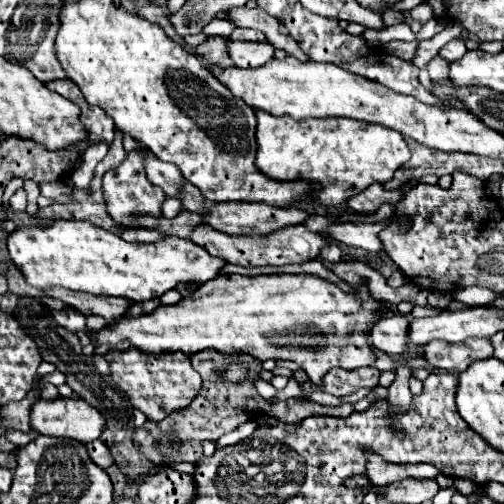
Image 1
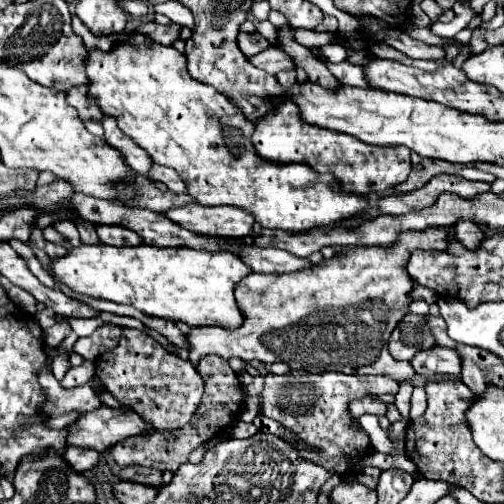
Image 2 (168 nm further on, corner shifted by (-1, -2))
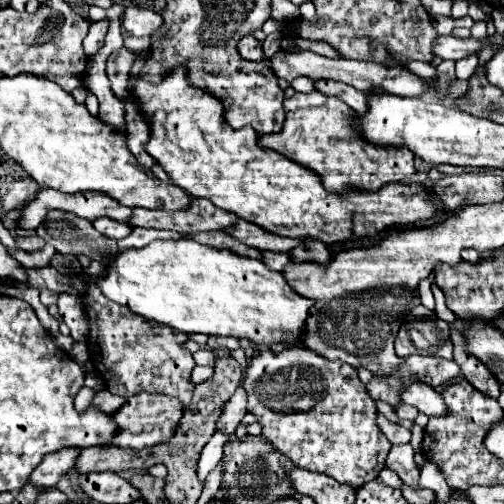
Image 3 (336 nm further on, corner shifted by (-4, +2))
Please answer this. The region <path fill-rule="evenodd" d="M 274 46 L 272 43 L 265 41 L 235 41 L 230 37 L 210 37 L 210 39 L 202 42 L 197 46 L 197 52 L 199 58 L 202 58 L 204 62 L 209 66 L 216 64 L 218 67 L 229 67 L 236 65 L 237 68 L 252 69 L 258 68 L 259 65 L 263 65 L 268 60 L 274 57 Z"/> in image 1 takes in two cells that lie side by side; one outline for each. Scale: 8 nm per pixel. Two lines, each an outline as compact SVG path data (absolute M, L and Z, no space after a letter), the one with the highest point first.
M220 35L210 37L210 39L202 42L197 46L199 58L202 58L208 66L212 64L224 68L233 66L232 60L230 60L230 57L227 57L226 40L226 37Z
M230 37L226 40L227 57L230 57L237 68L258 68L274 57L274 46L265 41L235 41Z

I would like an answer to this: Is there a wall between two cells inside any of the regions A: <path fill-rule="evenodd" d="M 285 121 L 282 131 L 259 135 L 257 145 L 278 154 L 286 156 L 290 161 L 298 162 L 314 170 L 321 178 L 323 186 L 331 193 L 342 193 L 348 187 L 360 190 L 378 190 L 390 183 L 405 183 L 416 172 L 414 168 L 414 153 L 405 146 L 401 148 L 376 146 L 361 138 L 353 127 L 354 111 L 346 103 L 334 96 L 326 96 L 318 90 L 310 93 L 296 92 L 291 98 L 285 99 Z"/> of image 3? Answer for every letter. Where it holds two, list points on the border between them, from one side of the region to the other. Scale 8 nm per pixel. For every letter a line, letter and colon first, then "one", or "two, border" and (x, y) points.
A: one

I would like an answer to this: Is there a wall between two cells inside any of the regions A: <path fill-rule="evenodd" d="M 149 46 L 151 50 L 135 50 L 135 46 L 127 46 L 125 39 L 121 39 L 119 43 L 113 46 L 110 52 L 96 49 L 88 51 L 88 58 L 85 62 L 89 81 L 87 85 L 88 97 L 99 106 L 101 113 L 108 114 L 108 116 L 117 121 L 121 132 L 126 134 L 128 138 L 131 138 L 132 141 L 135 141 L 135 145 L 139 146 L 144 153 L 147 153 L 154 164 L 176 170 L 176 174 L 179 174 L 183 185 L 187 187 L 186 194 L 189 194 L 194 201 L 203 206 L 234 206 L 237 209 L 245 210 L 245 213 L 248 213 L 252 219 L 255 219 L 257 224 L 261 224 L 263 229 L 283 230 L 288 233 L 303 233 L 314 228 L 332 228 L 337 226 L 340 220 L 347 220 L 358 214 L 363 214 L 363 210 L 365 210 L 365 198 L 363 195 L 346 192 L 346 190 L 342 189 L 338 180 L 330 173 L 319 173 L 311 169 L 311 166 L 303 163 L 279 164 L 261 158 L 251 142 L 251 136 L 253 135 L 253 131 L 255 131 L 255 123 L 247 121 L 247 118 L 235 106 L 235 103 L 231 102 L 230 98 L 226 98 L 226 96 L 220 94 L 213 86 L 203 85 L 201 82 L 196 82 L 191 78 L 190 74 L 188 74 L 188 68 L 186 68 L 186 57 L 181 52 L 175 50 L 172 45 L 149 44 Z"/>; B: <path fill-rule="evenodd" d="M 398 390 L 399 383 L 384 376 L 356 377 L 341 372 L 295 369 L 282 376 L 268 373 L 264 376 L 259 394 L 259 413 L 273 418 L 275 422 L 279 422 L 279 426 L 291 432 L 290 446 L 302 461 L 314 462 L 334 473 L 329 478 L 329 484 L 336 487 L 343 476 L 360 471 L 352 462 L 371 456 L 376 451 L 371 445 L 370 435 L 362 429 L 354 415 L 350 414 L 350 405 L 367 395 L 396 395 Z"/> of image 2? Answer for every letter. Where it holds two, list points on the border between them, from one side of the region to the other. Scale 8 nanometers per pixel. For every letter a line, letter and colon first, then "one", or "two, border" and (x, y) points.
A: one
B: one

